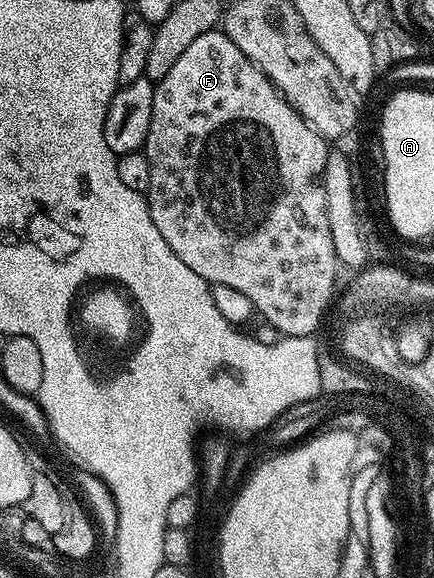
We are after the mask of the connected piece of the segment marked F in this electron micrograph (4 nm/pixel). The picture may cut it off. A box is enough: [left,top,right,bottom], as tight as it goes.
[144,28,340,338]

